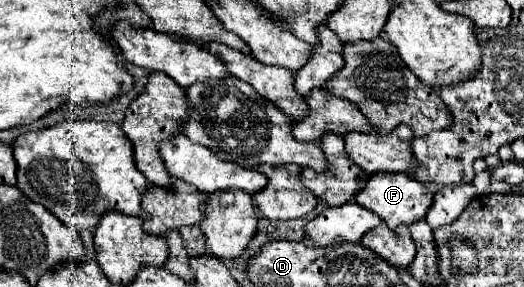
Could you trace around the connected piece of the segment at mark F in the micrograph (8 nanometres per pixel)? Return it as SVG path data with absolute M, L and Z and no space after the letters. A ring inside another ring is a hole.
M381 172L373 178L369 178L369 182L365 184L365 188L355 196L355 202L361 204L363 208L375 212L377 216L381 216L381 220L395 230L399 224L413 224L419 222L427 216L431 204L433 204L433 192L427 190L421 182L417 182L413 176L409 174L393 174L393 172Z

